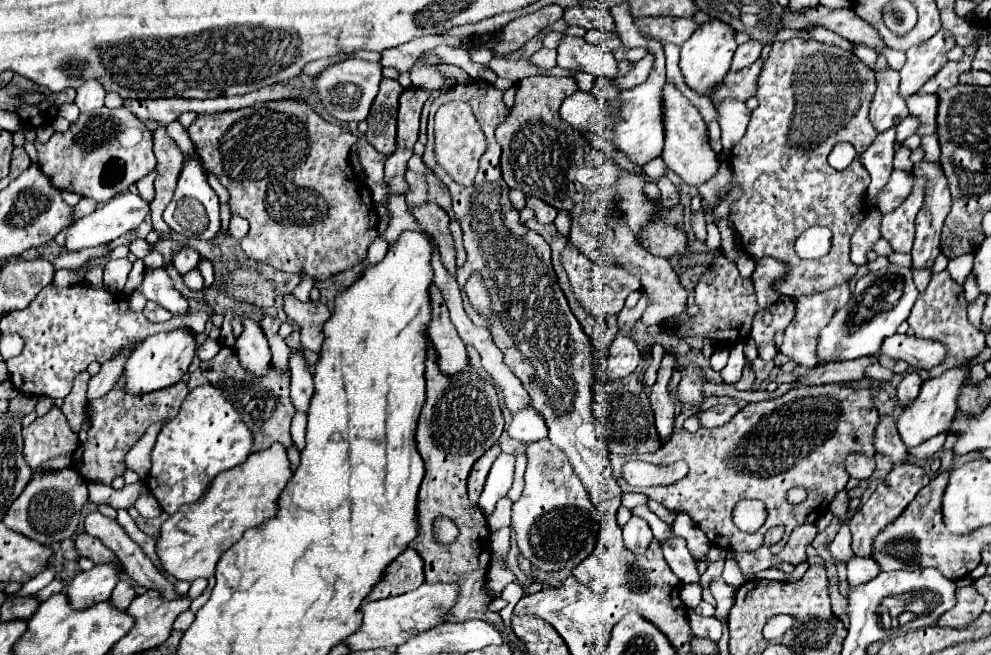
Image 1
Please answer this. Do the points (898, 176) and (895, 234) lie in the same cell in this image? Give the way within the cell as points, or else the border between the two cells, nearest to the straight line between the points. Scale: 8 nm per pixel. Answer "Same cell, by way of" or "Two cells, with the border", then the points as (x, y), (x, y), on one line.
Two cells, with the border (883, 215), (896, 210), (908, 198), (915, 184), (915, 177)

